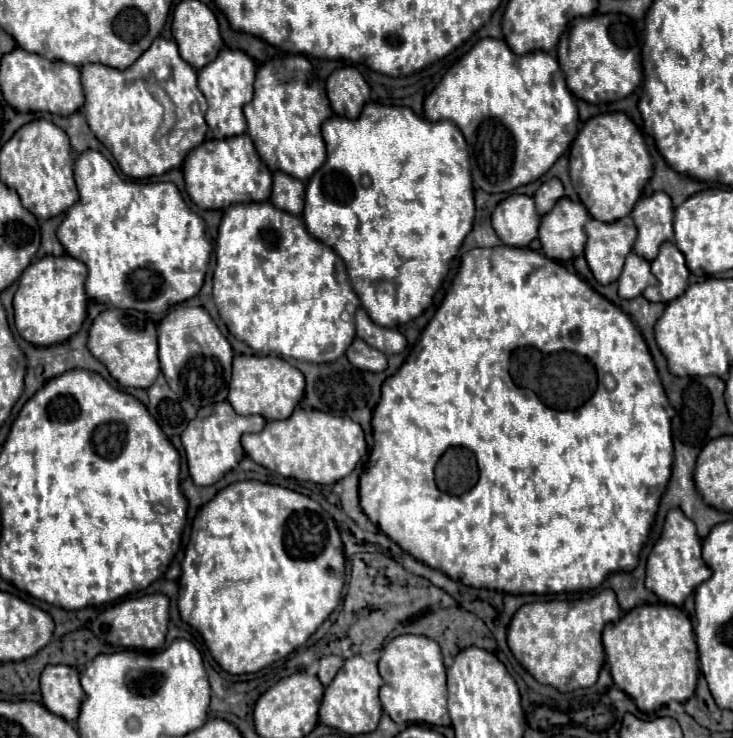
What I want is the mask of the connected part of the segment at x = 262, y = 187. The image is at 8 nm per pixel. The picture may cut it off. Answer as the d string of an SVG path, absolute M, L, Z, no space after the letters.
M247 134L225 140L207 140L197 146L183 164L187 194L203 210L225 210L243 202L267 202L271 188L271 172L259 158Z

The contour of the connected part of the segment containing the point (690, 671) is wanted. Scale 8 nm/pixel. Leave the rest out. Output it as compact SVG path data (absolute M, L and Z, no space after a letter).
M643 604L627 612L619 622L611 622L603 630L603 646L607 654L607 664L613 676L613 682L619 690L631 696L641 712L655 712L657 708L669 704L671 700L687 702L697 686L699 664L697 664L697 644L689 618L671 604Z

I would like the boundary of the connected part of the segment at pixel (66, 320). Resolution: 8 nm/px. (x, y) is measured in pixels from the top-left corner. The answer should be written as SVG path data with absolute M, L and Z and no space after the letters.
M45 256L35 260L19 278L19 288L13 298L15 326L23 340L33 346L53 346L69 340L83 326L87 316L85 294L87 268L79 260L63 256Z

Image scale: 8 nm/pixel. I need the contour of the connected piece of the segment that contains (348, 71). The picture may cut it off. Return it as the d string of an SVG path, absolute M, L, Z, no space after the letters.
M339 68L327 78L327 96L333 112L355 120L369 100L369 86L357 68Z

